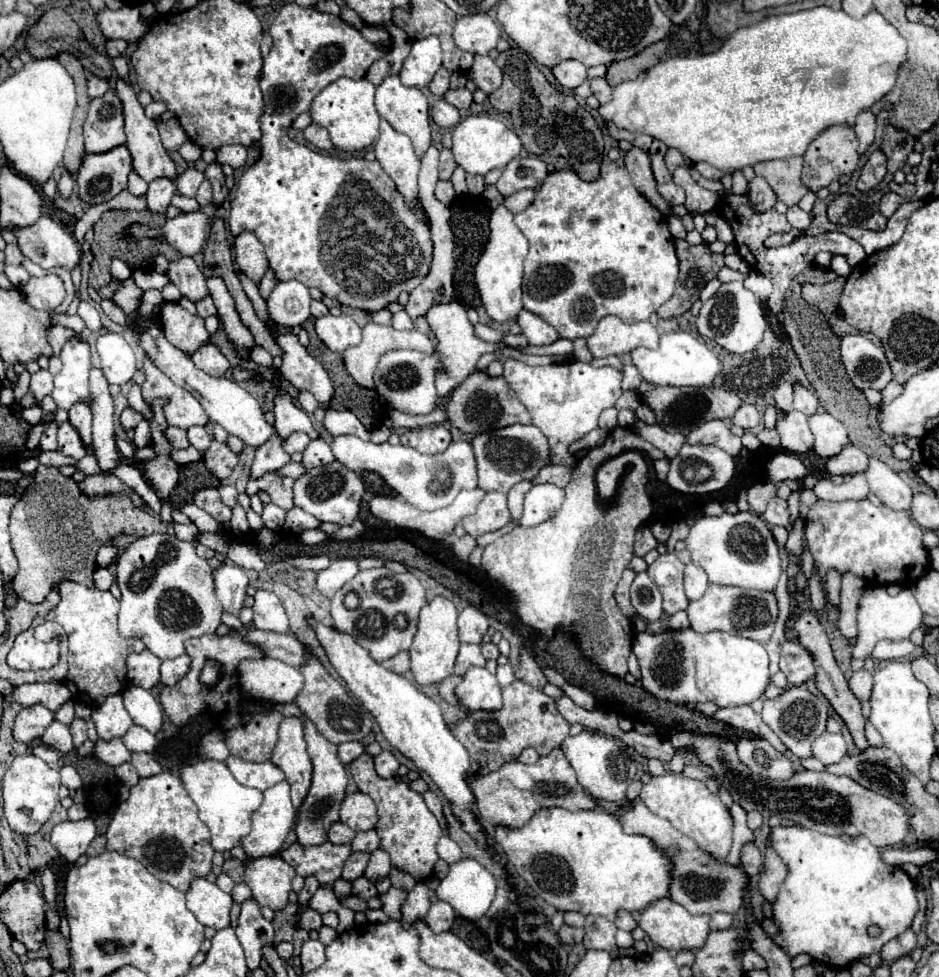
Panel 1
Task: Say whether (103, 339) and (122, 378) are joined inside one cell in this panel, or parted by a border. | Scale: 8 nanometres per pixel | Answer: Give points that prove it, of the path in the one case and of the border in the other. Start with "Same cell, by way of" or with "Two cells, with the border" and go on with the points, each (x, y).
Same cell, by way of (111, 359)

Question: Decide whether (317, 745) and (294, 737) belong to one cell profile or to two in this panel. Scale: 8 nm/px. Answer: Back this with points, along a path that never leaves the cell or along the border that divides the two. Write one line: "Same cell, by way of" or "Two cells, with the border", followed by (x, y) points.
Two cells, with the border (297, 809), (302, 805), (310, 789), (313, 774), (313, 764), (307, 751), (307, 742), (304, 736), (305, 718)

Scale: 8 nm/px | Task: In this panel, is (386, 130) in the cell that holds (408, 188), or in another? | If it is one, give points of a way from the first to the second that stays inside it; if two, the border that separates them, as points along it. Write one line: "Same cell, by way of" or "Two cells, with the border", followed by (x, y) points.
Same cell, by way of (401, 160)

